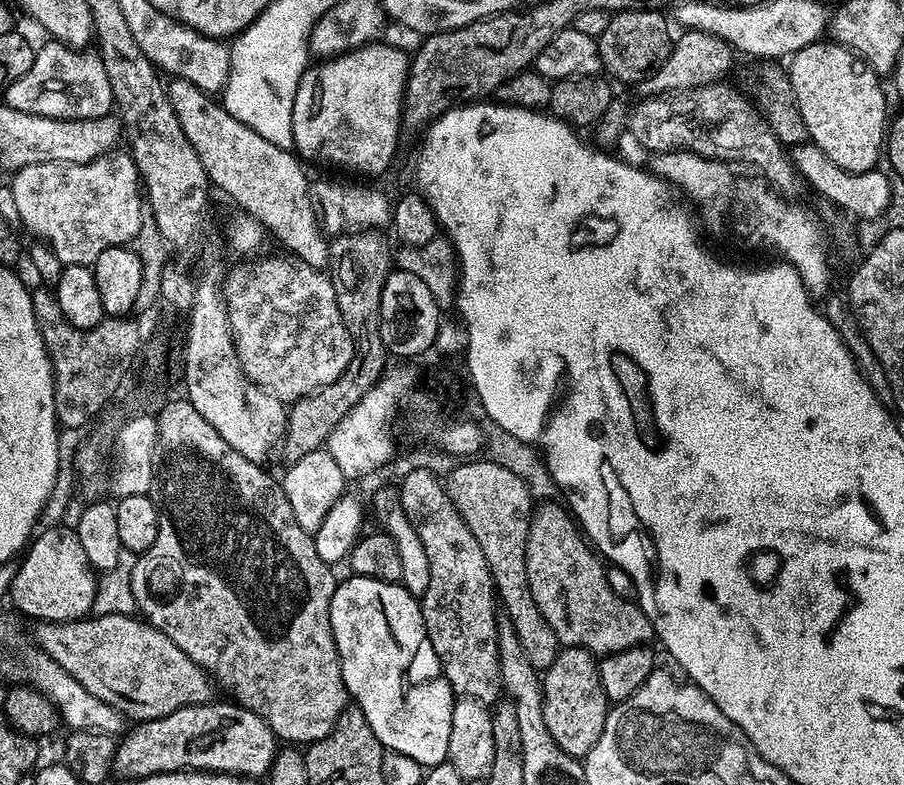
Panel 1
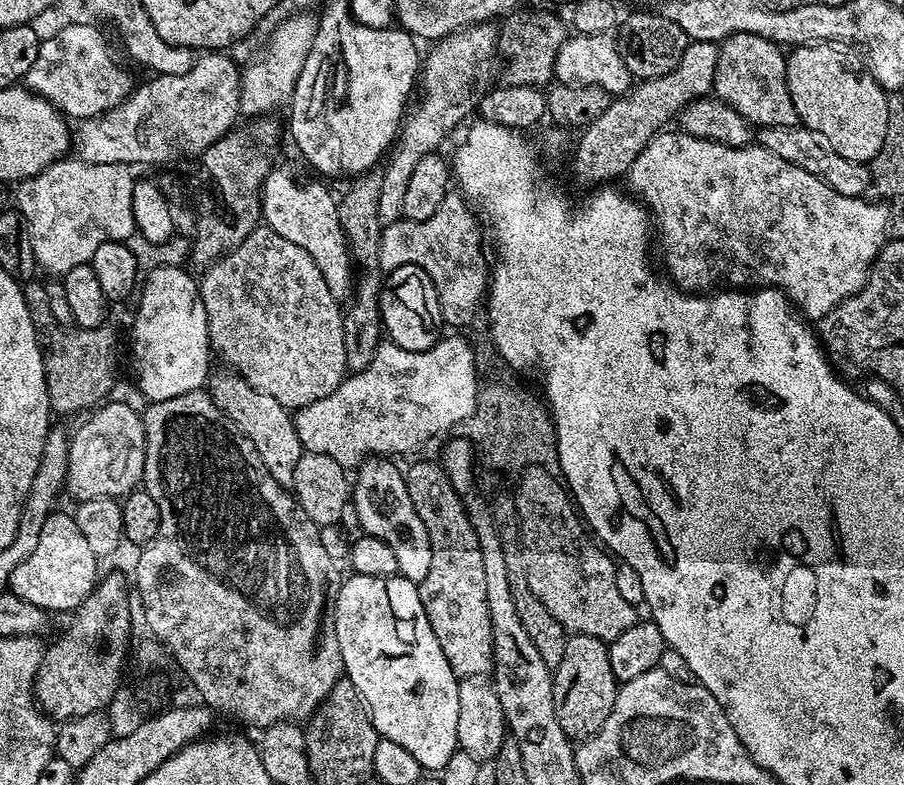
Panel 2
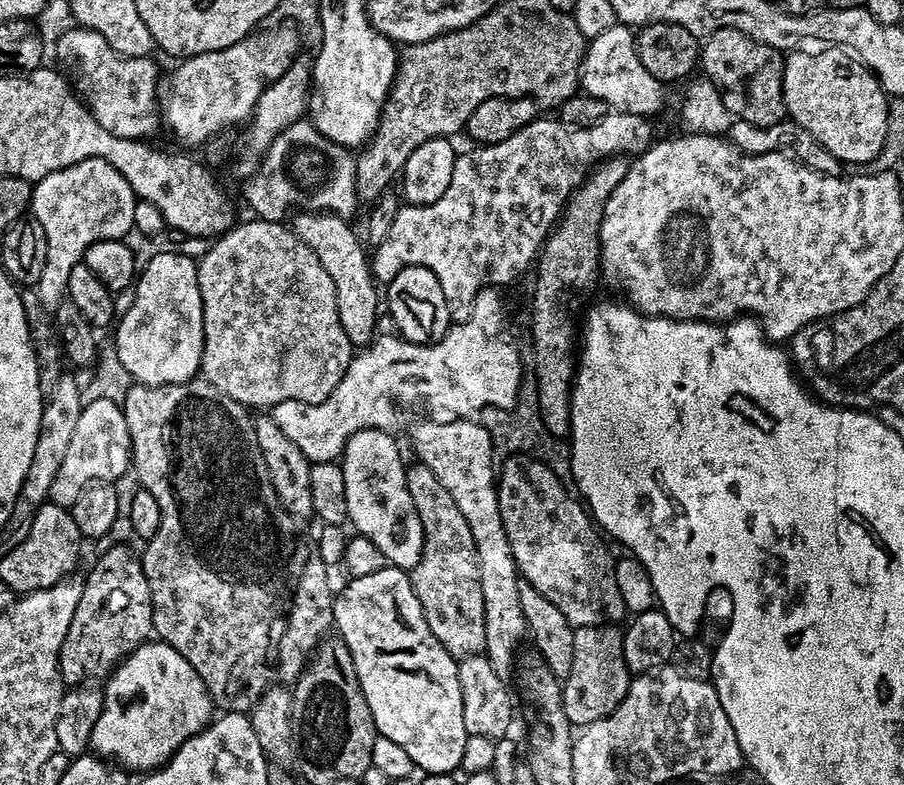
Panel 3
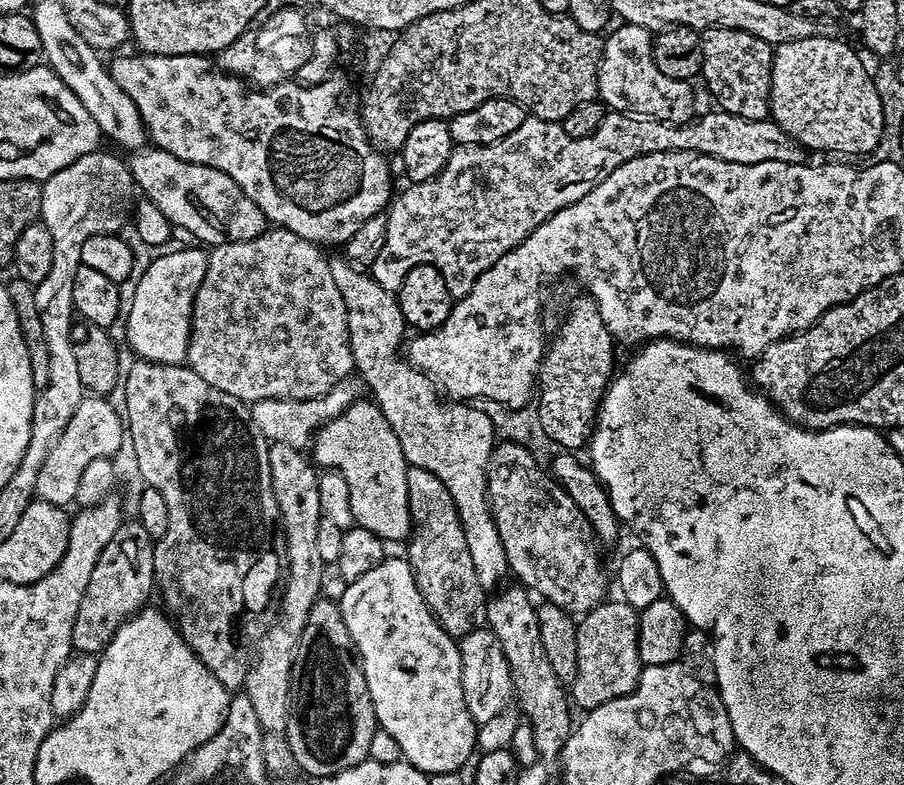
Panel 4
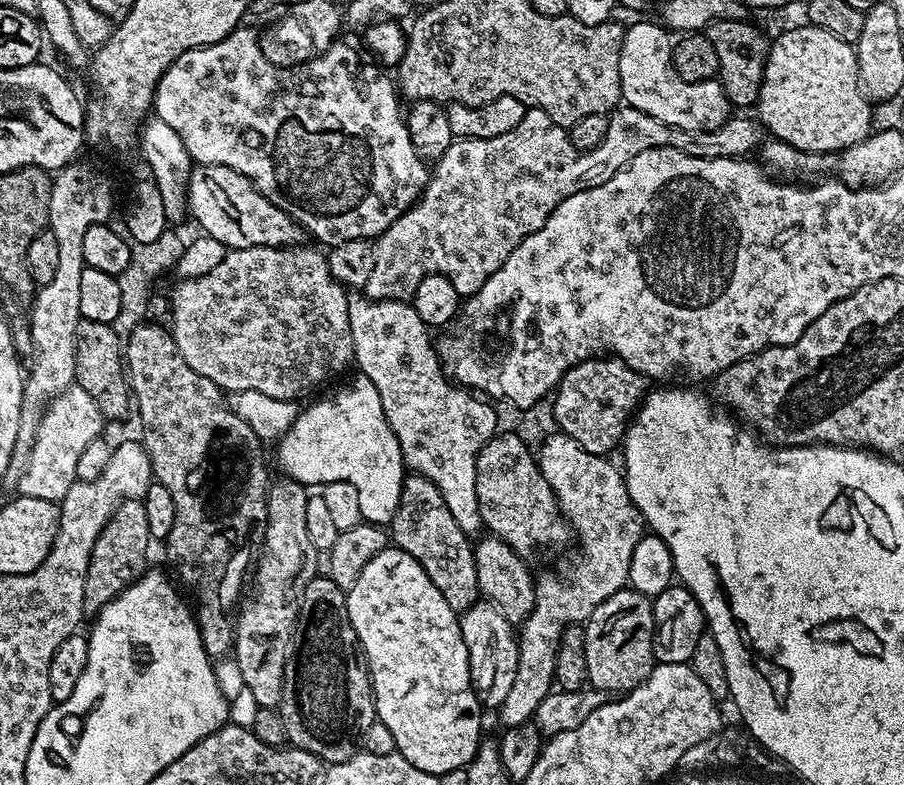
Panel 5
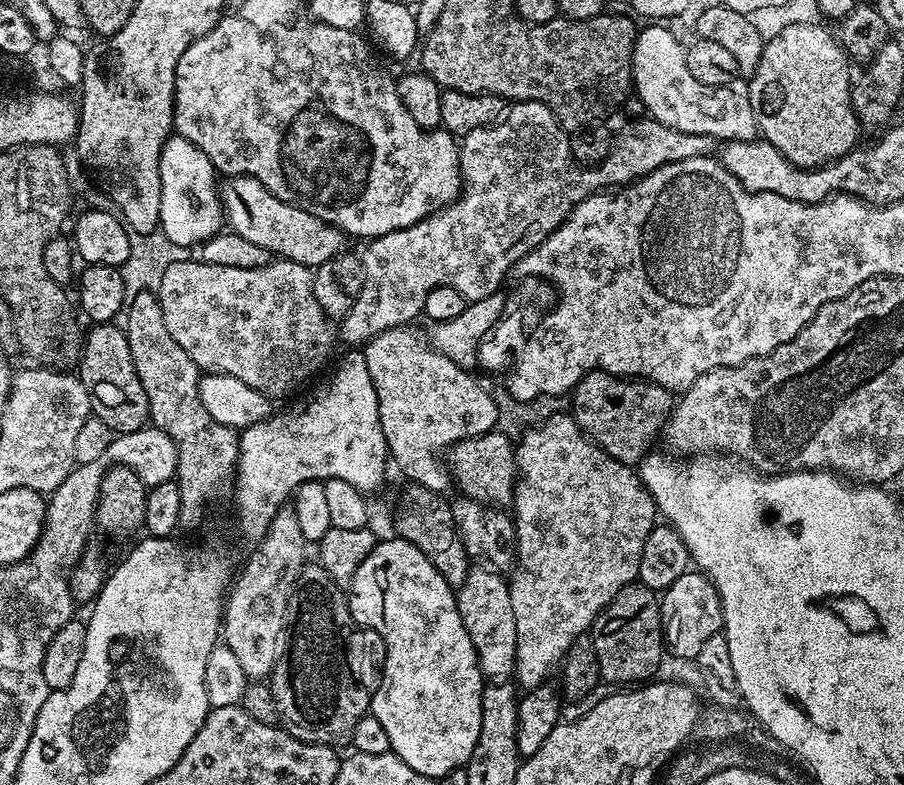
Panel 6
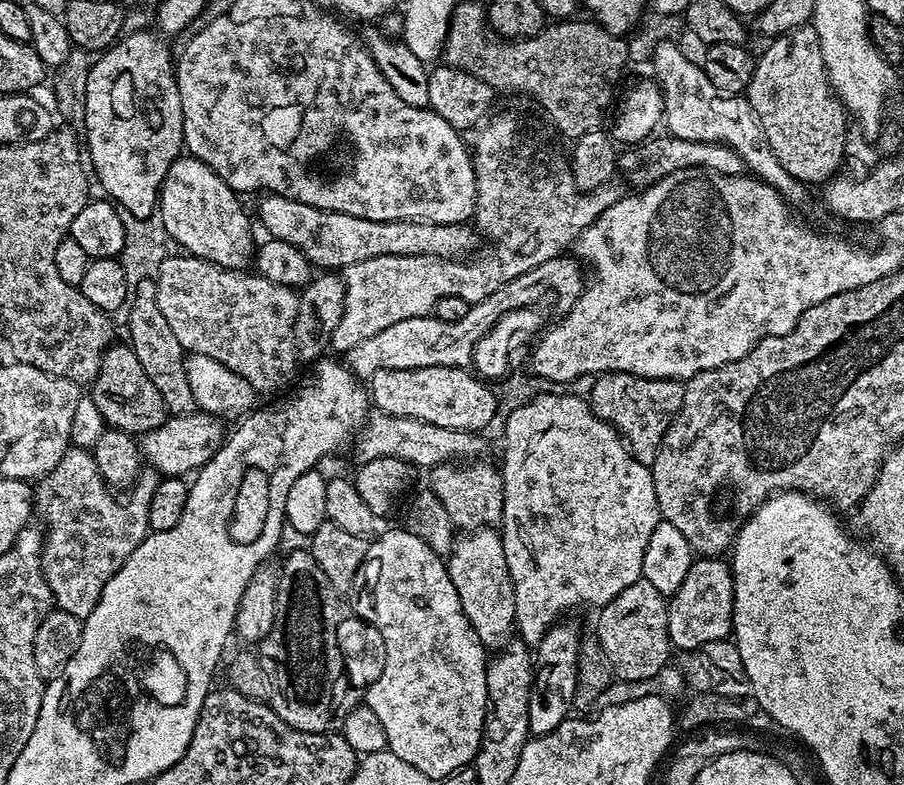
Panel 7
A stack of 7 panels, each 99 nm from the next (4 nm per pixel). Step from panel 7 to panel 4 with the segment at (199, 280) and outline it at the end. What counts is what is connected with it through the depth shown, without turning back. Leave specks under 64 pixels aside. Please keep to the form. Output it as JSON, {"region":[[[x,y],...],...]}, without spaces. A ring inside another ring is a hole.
{"region":[[[269,227],[262,235],[246,242],[231,241],[227,244],[215,245],[208,252],[208,265],[205,278],[197,290],[193,302],[192,328],[189,330],[187,367],[198,374],[210,386],[222,390],[226,394],[234,394],[234,398],[245,402],[255,402],[274,398],[275,400],[305,400],[318,398],[325,394],[338,382],[349,379],[353,375],[352,351],[348,337],[346,322],[346,302],[342,302],[342,294],[338,294],[338,285],[334,283],[334,274],[330,274],[329,257],[323,256],[321,249],[306,238],[294,234],[289,228]]]}

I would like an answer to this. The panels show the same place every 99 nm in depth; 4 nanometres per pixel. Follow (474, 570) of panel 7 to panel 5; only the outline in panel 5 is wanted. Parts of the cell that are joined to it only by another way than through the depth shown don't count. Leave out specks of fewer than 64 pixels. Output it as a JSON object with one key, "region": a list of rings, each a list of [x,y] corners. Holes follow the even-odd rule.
{"region":[[[480,598],[466,611],[459,613],[462,642],[466,642],[466,654],[470,662],[472,689],[485,709],[499,709],[510,691],[514,673],[518,671],[518,643],[514,625],[493,604]]]}

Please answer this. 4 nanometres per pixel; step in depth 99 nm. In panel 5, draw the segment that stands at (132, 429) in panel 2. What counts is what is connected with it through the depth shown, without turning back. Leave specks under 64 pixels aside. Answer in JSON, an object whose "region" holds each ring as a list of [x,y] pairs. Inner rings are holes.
{"region":[[[73,382],[65,392],[55,396],[48,403],[42,414],[42,422],[38,422],[36,441],[30,450],[30,462],[21,474],[20,481],[14,485],[15,491],[30,498],[46,498],[61,501],[66,490],[77,481],[78,457],[82,450],[90,446],[90,442],[101,439],[106,421],[94,398],[82,390],[82,386]]]}

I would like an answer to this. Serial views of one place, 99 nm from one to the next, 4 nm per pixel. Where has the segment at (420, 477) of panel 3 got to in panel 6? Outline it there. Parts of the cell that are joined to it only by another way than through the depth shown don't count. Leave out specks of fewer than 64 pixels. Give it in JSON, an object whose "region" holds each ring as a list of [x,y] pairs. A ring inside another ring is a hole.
{"region":[[[407,483],[396,500],[396,509],[392,512],[392,524],[396,527],[395,535],[410,542],[434,562],[434,570],[446,578],[446,582],[459,586],[466,578],[470,567],[470,557],[460,537],[460,531],[452,517],[452,505],[445,497],[421,484]]]}

